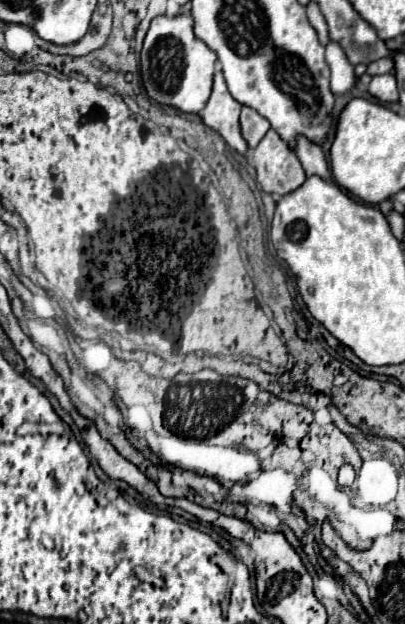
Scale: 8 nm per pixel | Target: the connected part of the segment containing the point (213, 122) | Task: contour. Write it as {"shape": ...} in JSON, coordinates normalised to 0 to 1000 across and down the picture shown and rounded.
{"shape":[[[536,111],[531,130],[526,130],[526,149],[511,168],[491,178],[491,184],[511,204],[536,210],[560,226],[565,236],[585,239],[590,245],[605,245],[610,229],[600,226],[590,210],[590,178],[595,178],[595,168],[570,155],[551,130],[551,117],[546,111]]]}

